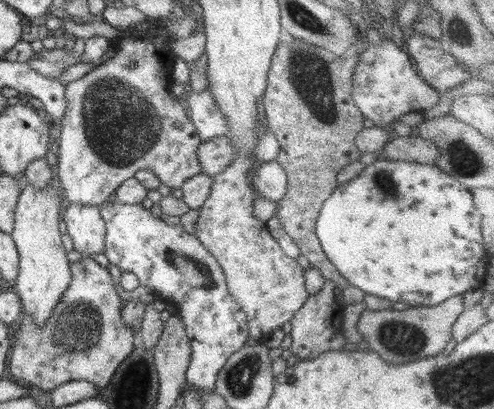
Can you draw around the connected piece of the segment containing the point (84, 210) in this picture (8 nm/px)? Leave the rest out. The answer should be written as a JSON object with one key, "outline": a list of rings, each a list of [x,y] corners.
{"outline":[[[70,204],[65,210],[64,221],[74,250],[85,258],[93,254],[104,254],[106,228],[100,206]]]}

